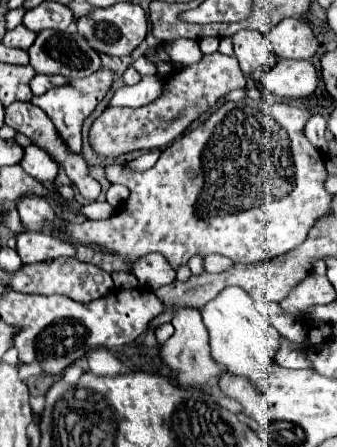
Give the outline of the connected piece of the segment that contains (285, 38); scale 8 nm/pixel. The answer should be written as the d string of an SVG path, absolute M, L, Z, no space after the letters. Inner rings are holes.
M301 19L281 21L269 35L269 45L279 59L309 59L319 47L309 23Z

